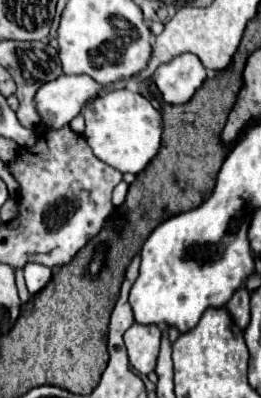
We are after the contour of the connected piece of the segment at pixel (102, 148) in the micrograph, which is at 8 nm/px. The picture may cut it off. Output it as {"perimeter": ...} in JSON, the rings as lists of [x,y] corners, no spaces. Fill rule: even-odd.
{"perimeter":[[[129,89],[107,91],[85,105],[83,117],[83,137],[93,149],[93,155],[121,173],[141,173],[159,151],[163,133],[161,113],[139,93]]]}

